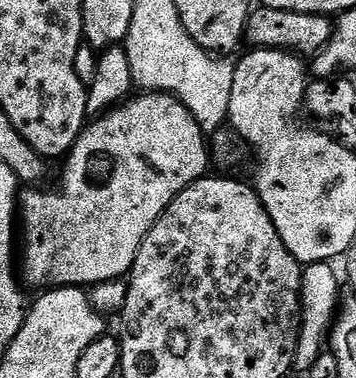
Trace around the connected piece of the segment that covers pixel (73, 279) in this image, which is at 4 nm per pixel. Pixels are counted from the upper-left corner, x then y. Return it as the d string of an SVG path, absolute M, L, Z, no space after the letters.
M138 93L121 102L117 107L110 108L105 115L97 116L93 121L87 122L78 139L65 156L66 164L62 167L62 187L55 191L30 191L20 199L20 275L27 284L31 283L38 289L53 289L56 287L89 288L89 283L110 283L113 279L129 276L136 261L136 253L140 253L140 245L144 237L156 225L156 221L172 205L174 198L188 185L203 178L210 167L210 155L206 152L206 139L202 127L192 117L192 113L179 99L173 95L161 93Z

